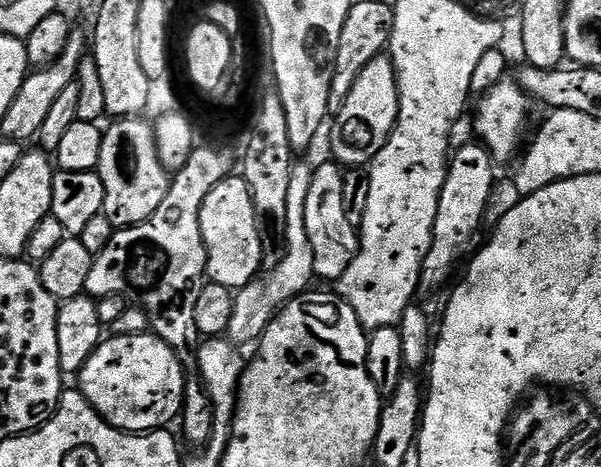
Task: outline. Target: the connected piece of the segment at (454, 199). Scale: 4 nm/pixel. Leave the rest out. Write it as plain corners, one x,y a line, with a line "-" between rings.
474,143
463,144
460,148
458,145
450,157
445,186
437,202
437,218
433,222
429,254
425,254
423,268
419,272
419,283
424,289
439,288
454,274
459,259
468,255
467,247
470,246
475,231
483,224
483,215
487,212
487,203
495,188
496,165
482,143

